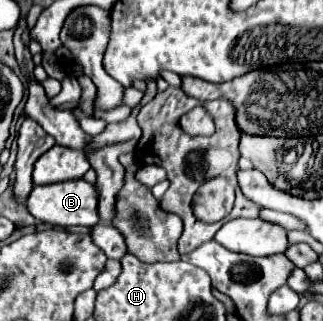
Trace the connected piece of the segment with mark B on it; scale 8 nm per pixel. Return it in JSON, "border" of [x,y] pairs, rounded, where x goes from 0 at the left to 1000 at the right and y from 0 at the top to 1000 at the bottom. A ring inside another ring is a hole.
{"border":[[[266,558],[186,564],[161,576],[111,576],[87,614],[87,657],[155,701],[211,707],[211,701],[260,701],[285,707],[303,695],[303,589],[291,570]]]}

